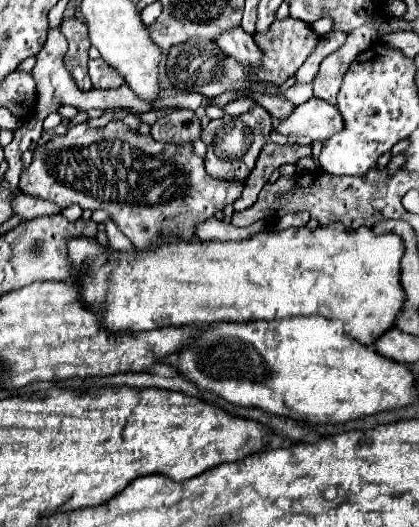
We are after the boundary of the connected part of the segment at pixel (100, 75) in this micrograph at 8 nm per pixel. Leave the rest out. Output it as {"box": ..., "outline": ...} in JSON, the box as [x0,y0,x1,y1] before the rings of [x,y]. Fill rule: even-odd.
{"box":[88,59,122,89],"outline":[[[90,59],[88,61],[88,69],[90,69],[90,79],[92,85],[96,89],[118,89],[122,85],[122,79],[118,73],[114,73],[114,69],[110,69],[104,61],[100,59]]]}

